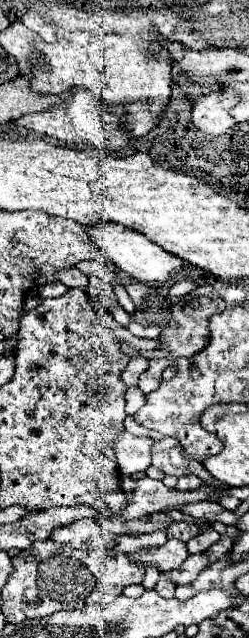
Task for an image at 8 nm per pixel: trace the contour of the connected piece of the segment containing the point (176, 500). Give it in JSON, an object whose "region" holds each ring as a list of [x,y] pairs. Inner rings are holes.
{"region":[[[142,477],[138,479],[136,489],[132,491],[132,503],[128,503],[128,509],[118,513],[122,519],[140,519],[140,517],[148,517],[150,513],[156,511],[166,511],[168,507],[182,507],[194,501],[204,501],[208,499],[212,493],[222,493],[224,489],[220,487],[212,487],[212,485],[204,485],[196,491],[176,491],[176,489],[168,489],[162,481],[150,479],[150,477]]]}

